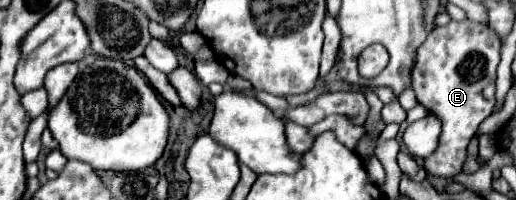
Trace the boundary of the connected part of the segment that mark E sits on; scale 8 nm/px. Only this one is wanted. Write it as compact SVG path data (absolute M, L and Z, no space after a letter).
M450 20L446 26L434 28L432 34L424 40L418 50L418 60L412 70L412 88L416 92L416 100L442 122L440 146L432 152L432 156L424 158L424 170L434 176L454 178L462 172L462 164L466 160L466 146L470 138L476 134L478 124L492 114L494 110L494 84L496 84L496 66L500 62L500 38L484 24L472 20Z

